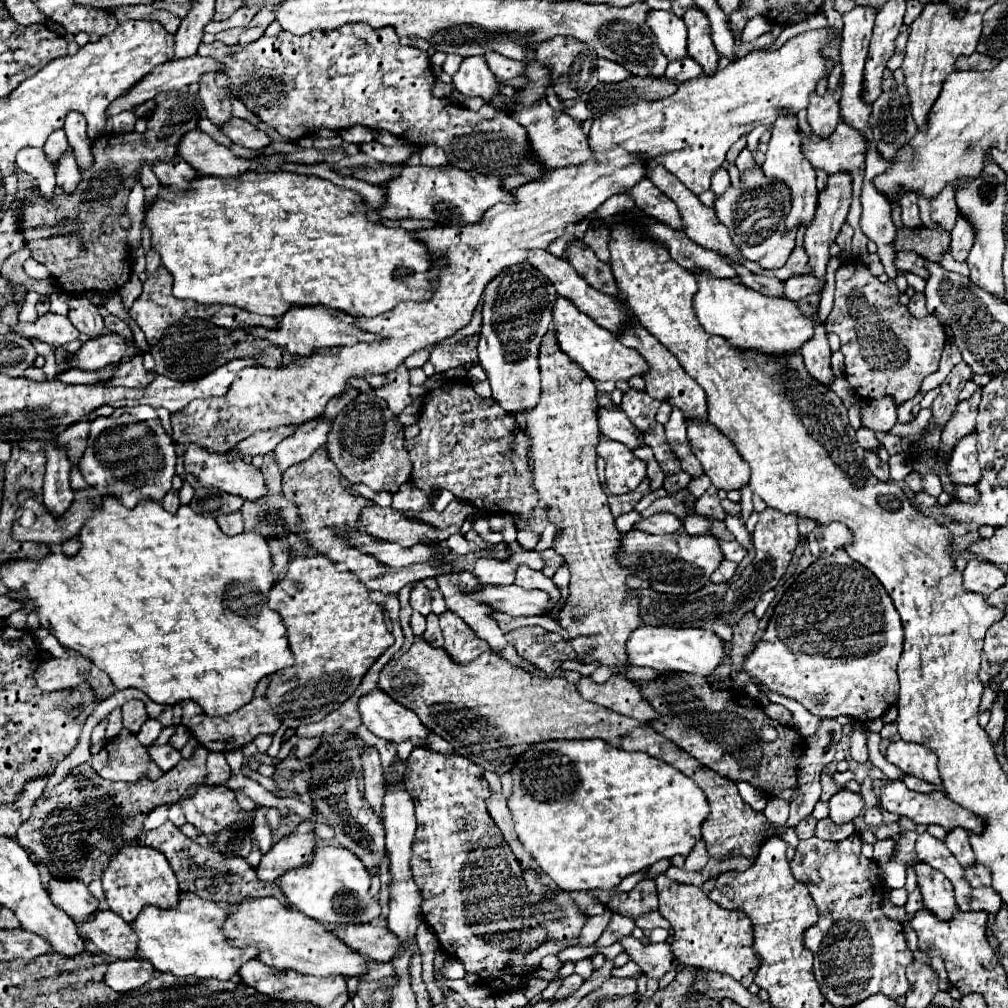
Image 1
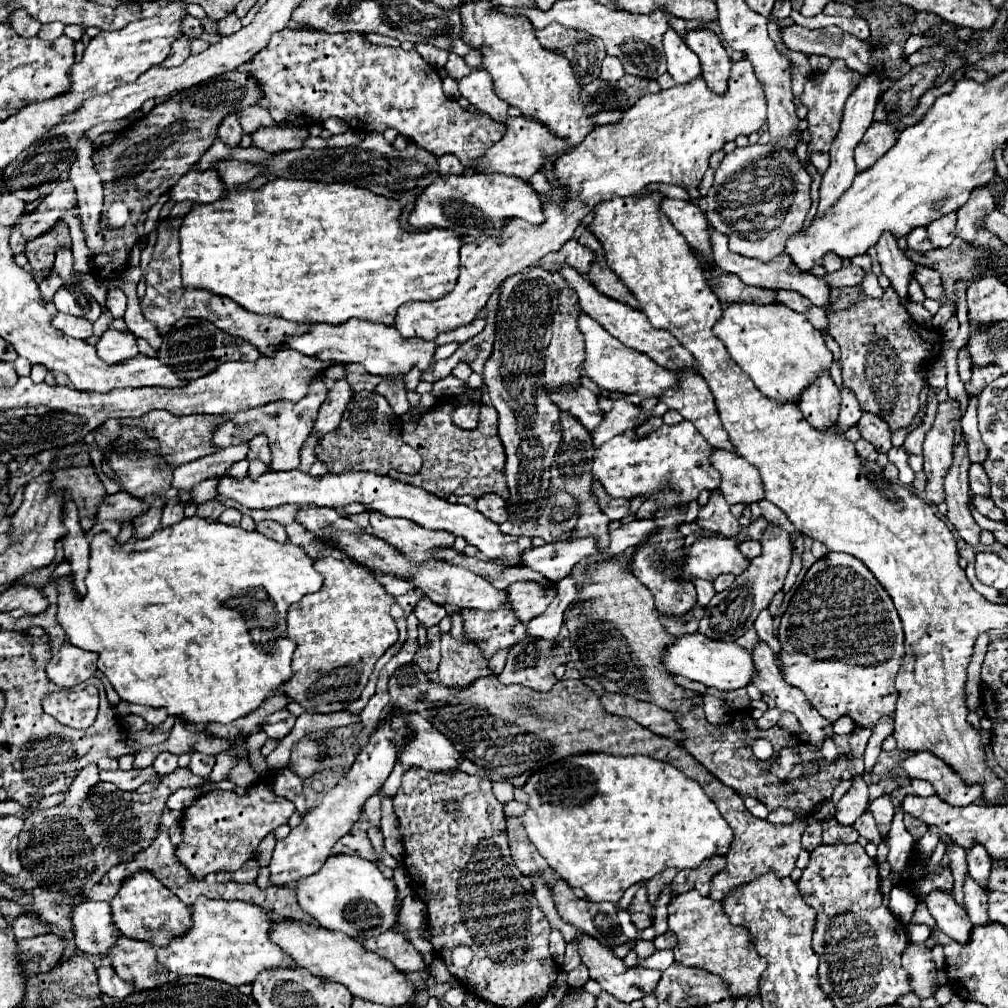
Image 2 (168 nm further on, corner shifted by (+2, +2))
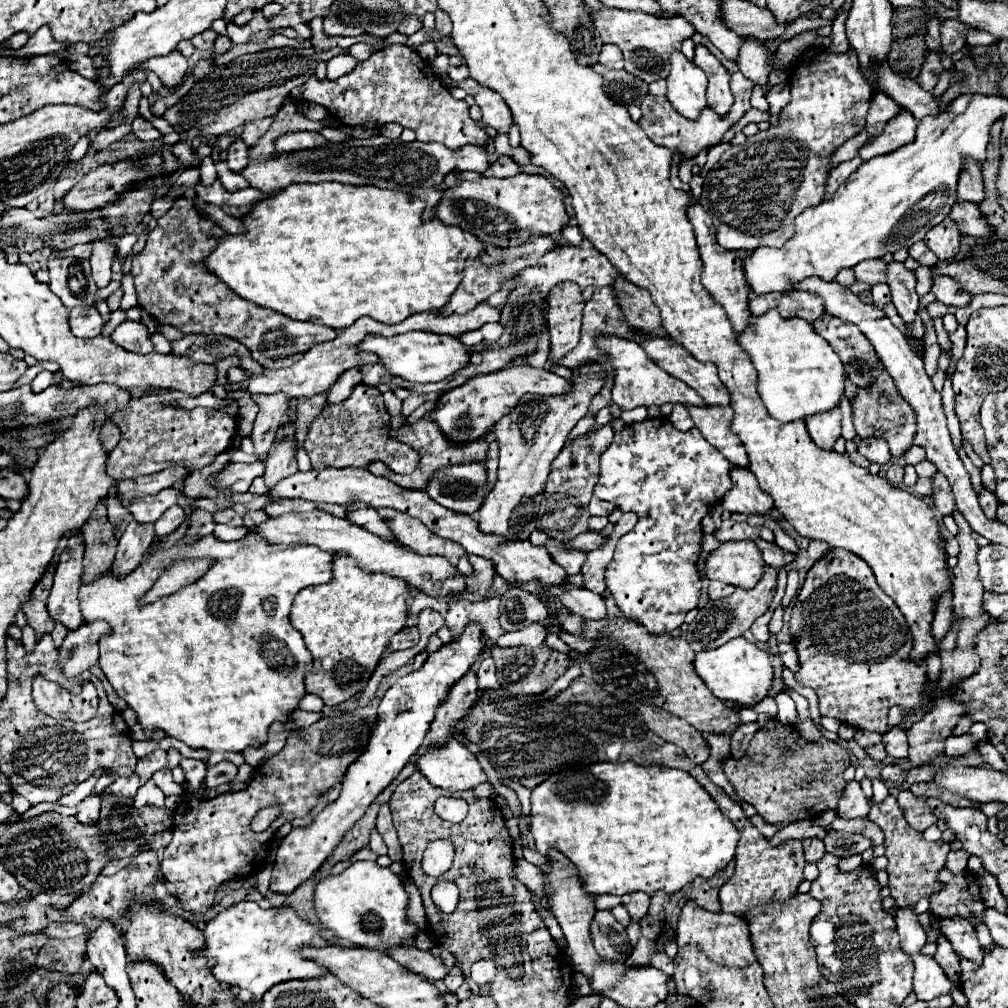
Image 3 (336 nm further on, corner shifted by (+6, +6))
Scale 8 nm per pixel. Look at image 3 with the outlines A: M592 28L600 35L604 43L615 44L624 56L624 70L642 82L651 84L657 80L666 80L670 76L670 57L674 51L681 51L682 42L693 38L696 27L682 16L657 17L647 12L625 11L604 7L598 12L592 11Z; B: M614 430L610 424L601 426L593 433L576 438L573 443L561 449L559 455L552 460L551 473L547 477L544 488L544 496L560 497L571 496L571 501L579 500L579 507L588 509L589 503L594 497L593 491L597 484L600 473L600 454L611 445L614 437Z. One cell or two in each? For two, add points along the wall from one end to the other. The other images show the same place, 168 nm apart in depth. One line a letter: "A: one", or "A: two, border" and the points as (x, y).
A: one
B: one

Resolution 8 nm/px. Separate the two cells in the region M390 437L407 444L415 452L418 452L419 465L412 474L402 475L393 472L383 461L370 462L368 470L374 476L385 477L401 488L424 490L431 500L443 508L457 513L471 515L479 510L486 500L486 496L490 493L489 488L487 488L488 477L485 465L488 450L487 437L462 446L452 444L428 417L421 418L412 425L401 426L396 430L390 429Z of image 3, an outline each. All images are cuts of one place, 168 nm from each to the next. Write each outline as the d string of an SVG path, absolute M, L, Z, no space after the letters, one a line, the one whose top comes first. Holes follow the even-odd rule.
M428 417L421 418L412 425L401 426L401 428L397 428L396 430L390 429L390 437L399 442L403 442L403 444L407 444L407 446L413 448L415 452L418 452L420 458L419 465L412 474L407 475L396 474L396 472L388 468L383 461L370 462L368 464L368 470L370 470L374 476L385 477L401 488L424 490L435 470L448 466L448 464L479 462L485 465L488 450L487 437L480 438L475 442L470 442L470 444L462 446L452 444L445 438L445 435L439 431L439 427L432 422L432 419Z
M482 463L448 464L448 466L435 470L424 492L443 508L471 515L479 510L490 493L487 488L487 479L487 467Z

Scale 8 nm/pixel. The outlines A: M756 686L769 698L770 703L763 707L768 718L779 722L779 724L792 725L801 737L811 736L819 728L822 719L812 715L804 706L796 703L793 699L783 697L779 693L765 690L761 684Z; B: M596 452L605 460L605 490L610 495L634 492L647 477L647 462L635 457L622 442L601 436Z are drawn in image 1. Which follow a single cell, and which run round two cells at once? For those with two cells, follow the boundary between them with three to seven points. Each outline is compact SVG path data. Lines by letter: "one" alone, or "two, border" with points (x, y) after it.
A: two, border (770, 703), (780, 703), (790, 713), (792, 724)
B: one

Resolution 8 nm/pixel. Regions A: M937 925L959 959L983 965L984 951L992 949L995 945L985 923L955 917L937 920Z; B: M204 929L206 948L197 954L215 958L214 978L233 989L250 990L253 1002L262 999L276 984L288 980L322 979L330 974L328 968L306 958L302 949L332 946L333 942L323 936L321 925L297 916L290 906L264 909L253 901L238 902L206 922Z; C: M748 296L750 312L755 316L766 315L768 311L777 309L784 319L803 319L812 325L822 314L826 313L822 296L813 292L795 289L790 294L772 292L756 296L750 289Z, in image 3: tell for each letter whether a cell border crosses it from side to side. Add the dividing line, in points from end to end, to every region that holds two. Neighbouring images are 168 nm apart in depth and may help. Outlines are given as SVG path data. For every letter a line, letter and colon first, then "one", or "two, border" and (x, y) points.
A: two, border (973, 922), (975, 933), (983, 951)
B: one
C: one

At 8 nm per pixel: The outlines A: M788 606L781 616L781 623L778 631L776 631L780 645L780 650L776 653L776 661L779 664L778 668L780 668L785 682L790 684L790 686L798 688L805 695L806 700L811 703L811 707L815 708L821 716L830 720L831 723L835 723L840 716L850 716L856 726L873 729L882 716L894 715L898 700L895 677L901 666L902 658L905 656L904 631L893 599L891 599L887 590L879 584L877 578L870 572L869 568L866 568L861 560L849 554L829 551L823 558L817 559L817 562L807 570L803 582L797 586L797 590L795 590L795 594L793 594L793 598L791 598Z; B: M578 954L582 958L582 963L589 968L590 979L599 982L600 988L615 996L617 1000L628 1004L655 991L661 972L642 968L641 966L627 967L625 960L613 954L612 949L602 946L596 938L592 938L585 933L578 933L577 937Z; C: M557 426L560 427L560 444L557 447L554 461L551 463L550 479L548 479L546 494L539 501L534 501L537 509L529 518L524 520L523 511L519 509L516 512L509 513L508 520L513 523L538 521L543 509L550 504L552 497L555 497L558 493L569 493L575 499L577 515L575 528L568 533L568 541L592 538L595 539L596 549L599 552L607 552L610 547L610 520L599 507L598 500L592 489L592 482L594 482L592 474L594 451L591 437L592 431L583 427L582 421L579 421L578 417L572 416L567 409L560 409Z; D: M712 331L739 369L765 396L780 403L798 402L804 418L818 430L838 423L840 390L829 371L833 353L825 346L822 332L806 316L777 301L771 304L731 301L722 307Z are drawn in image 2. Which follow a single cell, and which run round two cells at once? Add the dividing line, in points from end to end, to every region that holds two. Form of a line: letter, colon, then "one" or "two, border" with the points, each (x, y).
A: one
B: one
C: one
D: two, border (828, 370), (826, 368), (822, 370), (802, 390), (798, 401)

